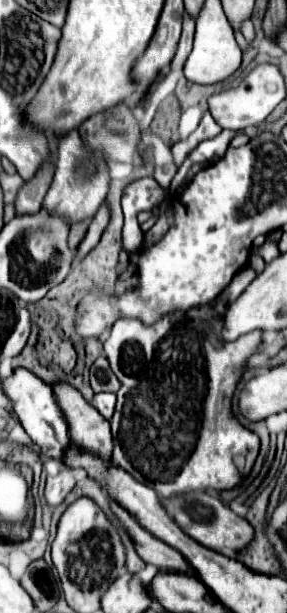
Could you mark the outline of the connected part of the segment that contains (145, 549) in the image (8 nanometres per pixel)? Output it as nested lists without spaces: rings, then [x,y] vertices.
[[[107,496],[109,500],[109,508],[111,512],[117,516],[117,520],[125,526],[127,534],[133,540],[133,546],[137,550],[137,554],[147,562],[153,564],[155,568],[177,568],[177,572],[181,570],[189,570],[187,560],[169,544],[165,544],[163,540],[155,538],[151,532],[147,532],[143,526],[139,526],[137,518],[131,516],[119,502],[115,502],[111,496]]]

